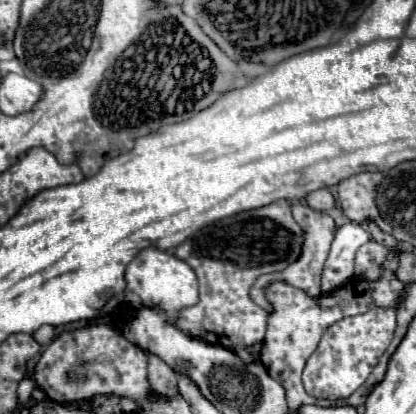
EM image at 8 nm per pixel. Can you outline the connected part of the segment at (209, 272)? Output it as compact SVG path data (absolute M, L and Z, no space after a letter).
M287 201L245 211L197 231L175 249L175 255L197 273L199 303L181 309L175 327L191 337L231 351L241 351L247 345L261 341L265 335L267 311L251 301L249 287L259 275L283 271L287 265L297 261L301 243L303 233L295 223Z

